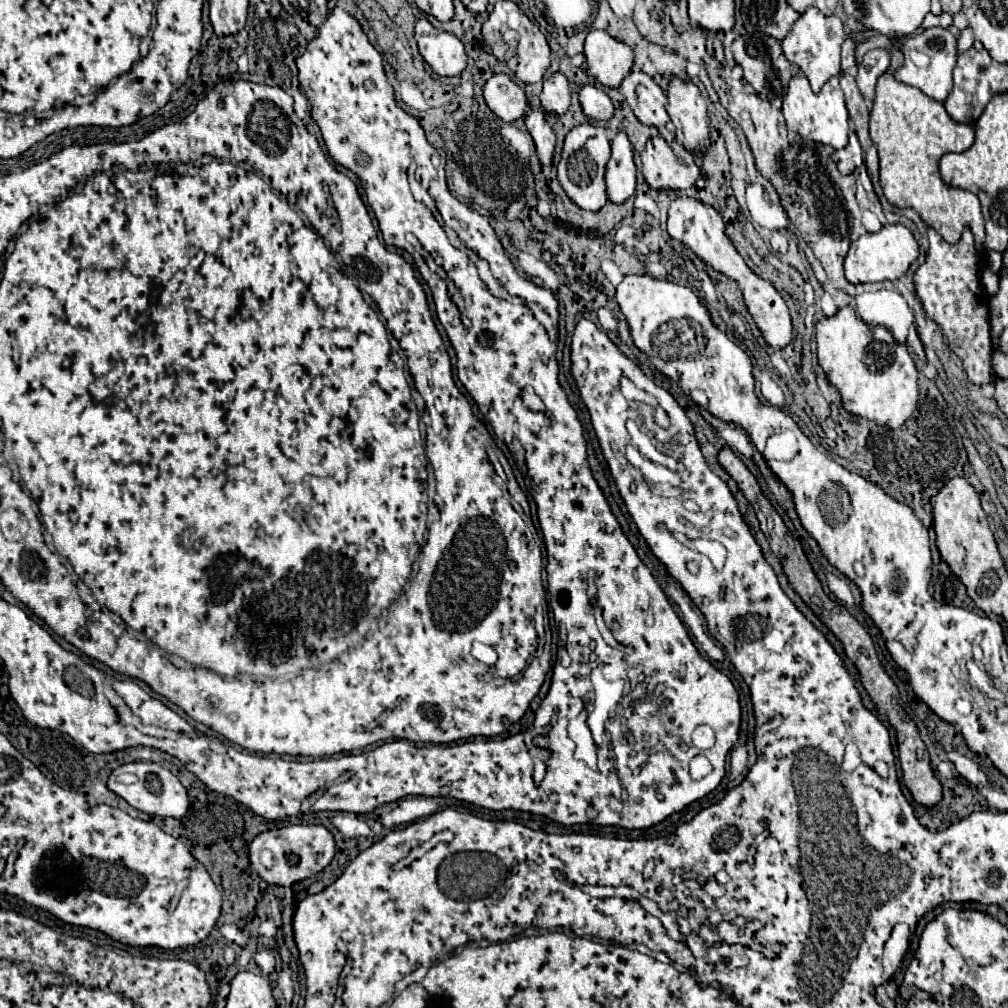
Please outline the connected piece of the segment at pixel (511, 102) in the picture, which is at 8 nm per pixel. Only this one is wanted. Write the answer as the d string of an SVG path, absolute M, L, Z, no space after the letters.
M493 74L483 86L483 98L487 106L505 122L515 122L529 110L527 96L507 74Z

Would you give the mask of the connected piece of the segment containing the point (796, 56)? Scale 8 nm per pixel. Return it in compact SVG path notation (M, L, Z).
M807 8L799 20L793 24L791 32L783 38L783 54L789 62L797 64L801 72L809 78L813 92L819 92L821 86L831 78L837 76L839 62L841 62L841 46L845 40L843 22L837 16L823 16L817 8Z

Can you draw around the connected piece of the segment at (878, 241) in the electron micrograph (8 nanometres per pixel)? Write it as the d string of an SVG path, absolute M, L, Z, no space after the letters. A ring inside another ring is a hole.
M887 224L879 232L863 234L851 244L845 258L845 278L853 284L895 280L909 270L909 266L917 260L917 256L919 256L919 246L913 232L903 224Z

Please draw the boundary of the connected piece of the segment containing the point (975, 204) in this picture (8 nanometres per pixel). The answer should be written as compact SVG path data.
M885 72L877 80L869 132L879 152L879 176L885 198L899 208L913 208L923 222L937 230L949 244L955 244L963 228L971 226L977 248L983 248L985 222L979 198L973 192L947 186L937 168L943 154L963 152L973 144L973 126L955 122L941 102L925 96L919 88L899 82L891 72Z

